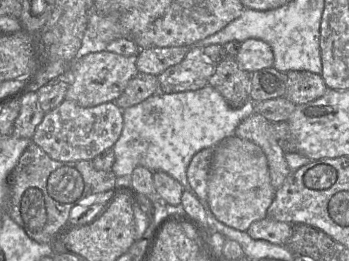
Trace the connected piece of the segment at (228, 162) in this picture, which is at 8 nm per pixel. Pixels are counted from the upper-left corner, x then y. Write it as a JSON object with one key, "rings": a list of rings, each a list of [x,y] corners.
{"rings":[[[232,135],[214,147],[208,174],[207,202],[219,222],[246,231],[253,222],[266,217],[275,191],[270,181],[266,156],[258,145]]]}

